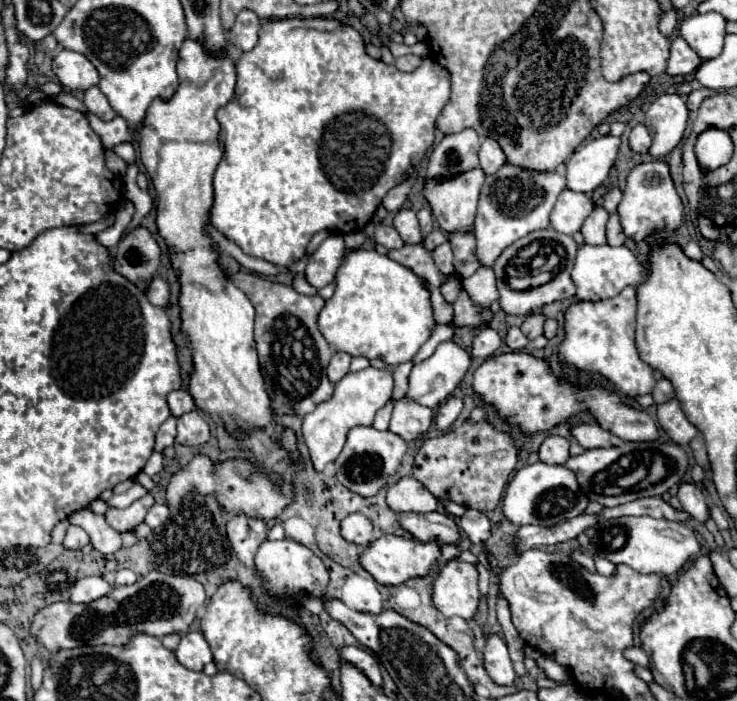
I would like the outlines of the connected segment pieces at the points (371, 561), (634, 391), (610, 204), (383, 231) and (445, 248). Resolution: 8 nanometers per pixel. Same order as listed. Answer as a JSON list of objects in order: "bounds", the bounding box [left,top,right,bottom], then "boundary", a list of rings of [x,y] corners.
[{"bounds":[358,535,442,587],"boundary":[[[382,535],[380,539],[372,541],[364,549],[364,553],[358,557],[358,561],[378,583],[394,587],[394,585],[402,585],[414,577],[426,577],[440,557],[440,547],[442,545],[436,539],[418,541],[418,539],[398,537],[398,535]]]},{"bounds":[558,287,654,397],"boundary":[[[626,287],[620,295],[604,301],[572,303],[564,315],[564,339],[558,345],[558,361],[576,371],[600,373],[616,391],[626,397],[652,393],[654,369],[638,357],[634,343],[636,329],[636,289]]]},{"bounds":[602,187,622,213],"boundary":[[[612,187],[612,189],[606,193],[602,207],[604,207],[608,213],[614,213],[616,207],[618,207],[618,203],[620,203],[620,199],[622,199],[622,191],[620,191],[618,187]]]},{"bounds":[364,223,404,249],"boundary":[[[368,223],[364,229],[366,237],[370,237],[374,243],[384,245],[386,249],[400,249],[404,245],[402,237],[398,235],[398,231],[392,225],[384,225],[384,223]]]},{"bounds":[434,243,454,273],"boundary":[[[442,243],[440,247],[434,249],[434,261],[436,261],[436,267],[442,271],[442,273],[454,273],[454,265],[452,265],[452,249],[450,249],[450,243]]]}]

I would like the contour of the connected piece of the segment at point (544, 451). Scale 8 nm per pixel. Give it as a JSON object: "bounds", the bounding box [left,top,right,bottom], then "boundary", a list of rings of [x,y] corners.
{"bounds":[540,435,568,463],"boundary":[[[550,435],[544,439],[544,443],[540,445],[540,461],[544,463],[566,463],[568,461],[568,439],[560,437],[560,435]]]}

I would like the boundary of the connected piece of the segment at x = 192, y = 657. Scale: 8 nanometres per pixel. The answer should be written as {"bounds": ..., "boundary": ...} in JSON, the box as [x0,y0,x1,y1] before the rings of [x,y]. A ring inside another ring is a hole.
{"bounds":[174,631,212,671],"boundary":[[[190,631],[190,633],[182,635],[178,649],[174,651],[176,659],[180,661],[180,665],[184,665],[190,671],[202,671],[202,667],[212,661],[212,651],[200,631],[196,631],[196,633]],[[178,649],[180,649],[180,657],[178,657]]]}

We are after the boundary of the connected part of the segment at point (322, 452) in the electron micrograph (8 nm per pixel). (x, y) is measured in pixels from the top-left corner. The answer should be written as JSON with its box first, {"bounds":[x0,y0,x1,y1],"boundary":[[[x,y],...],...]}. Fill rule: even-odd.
{"bounds":[302,367,394,471],"boundary":[[[368,367],[358,373],[348,373],[344,379],[336,383],[336,391],[332,399],[320,403],[312,413],[304,417],[302,435],[304,435],[304,443],[310,451],[310,459],[316,471],[324,471],[326,463],[332,463],[340,455],[346,435],[352,427],[372,425],[376,411],[382,409],[390,401],[392,389],[394,389],[394,379],[388,369]]]}

